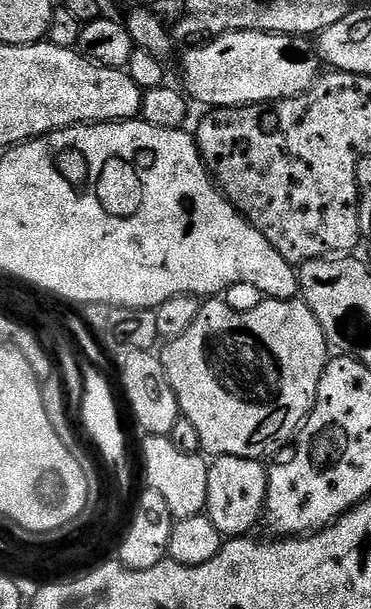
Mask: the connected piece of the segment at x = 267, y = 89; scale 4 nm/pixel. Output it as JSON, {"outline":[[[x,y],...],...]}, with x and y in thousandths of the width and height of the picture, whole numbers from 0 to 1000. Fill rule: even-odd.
{"outline":[[[704,49],[590,56],[585,62],[531,74],[539,76],[531,82],[499,85],[493,146],[509,163],[531,161],[534,166],[553,167],[553,176],[561,177],[695,174],[714,167],[757,167],[763,161],[822,154],[849,138],[868,108],[841,89],[836,92],[814,77],[798,76],[798,69],[801,64],[784,56],[720,56]]]}

